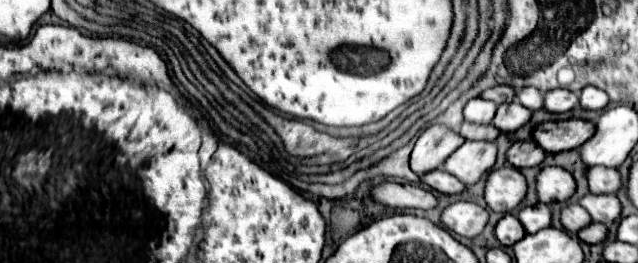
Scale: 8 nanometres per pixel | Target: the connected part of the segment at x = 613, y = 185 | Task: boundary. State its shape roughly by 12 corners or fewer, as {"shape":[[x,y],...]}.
{"shape":[[592,166],[586,178],[592,194],[620,188],[616,168]]}

